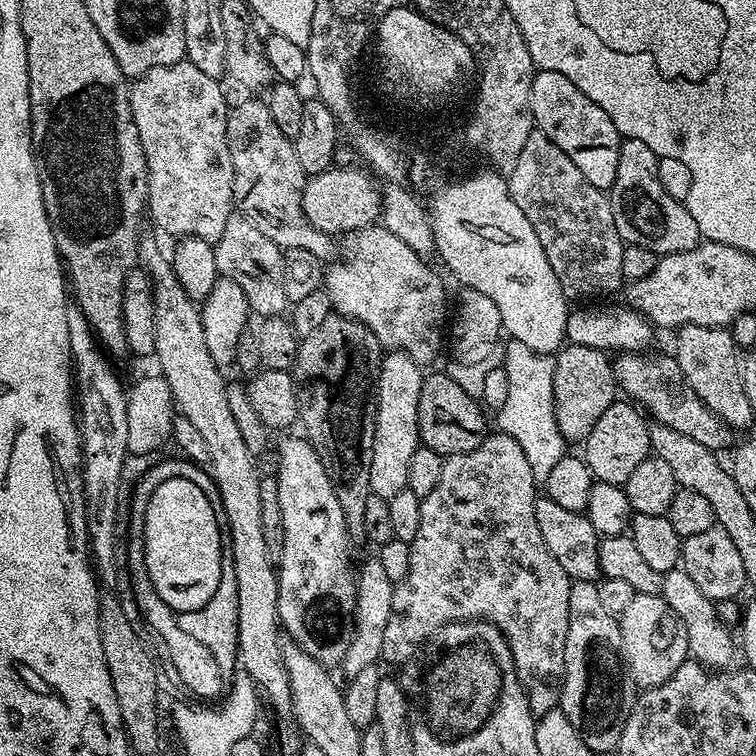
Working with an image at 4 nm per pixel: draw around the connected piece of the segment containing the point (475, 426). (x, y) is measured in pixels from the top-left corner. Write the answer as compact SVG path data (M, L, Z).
M429 371L422 382L422 394L418 394L418 430L420 443L425 448L434 450L439 456L466 454L484 441L485 409L481 401L466 394L449 376L447 371Z

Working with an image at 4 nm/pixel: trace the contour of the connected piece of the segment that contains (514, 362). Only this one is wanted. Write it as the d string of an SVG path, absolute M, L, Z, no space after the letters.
M509 339L504 345L508 383L508 397L504 405L495 413L495 427L506 433L518 446L522 446L522 454L526 454L526 462L530 465L530 474L534 474L537 485L547 485L550 470L566 454L566 442L556 425L554 418L554 366L555 359L547 352L535 352L523 342Z

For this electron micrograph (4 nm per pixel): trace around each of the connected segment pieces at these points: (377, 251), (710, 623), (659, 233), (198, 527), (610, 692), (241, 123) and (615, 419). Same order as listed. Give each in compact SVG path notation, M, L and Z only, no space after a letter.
M379 223L369 224L366 228L359 228L358 230L347 233L347 235L345 235L341 240L344 241L342 241L341 244L339 241L338 259L331 265L333 268L329 267L327 271L325 271L324 282L322 285L322 288L328 293L333 309L335 309L339 315L348 316L351 318L351 320L357 320L358 322L365 324L365 326L367 326L367 328L369 328L369 330L375 334L377 341L379 341L383 347L385 344L385 349L405 352L406 355L408 355L408 357L415 362L415 364L421 366L427 366L427 364L434 363L436 360L436 355L438 355L440 352L440 347L442 347L443 344L445 347L446 321L450 316L449 305L444 305L444 284L442 281L440 281L439 274L436 273L430 265L428 265L429 261L425 259L425 257L419 256L414 250L410 250L410 246L406 246L406 242L402 242L401 239L397 238L397 236L390 234L390 230L386 230Z
M682 566L670 570L664 573L660 595L668 603L670 610L678 614L682 626L686 626L691 659L697 660L709 670L727 669L733 663L731 660L738 656L737 641L732 641L733 629L721 620L717 605L710 598L706 598L702 590L698 590L694 578L690 578L690 574L686 574Z
M638 138L621 139L618 150L618 174L614 174L614 182L610 189L614 226L625 244L642 246L650 250L657 258L689 252L701 243L698 222L690 218L687 203L670 198L662 186L662 178L658 178L660 157L646 146L646 142L638 142Z
M172 478L154 490L150 506L146 506L143 524L144 565L158 598L162 598L172 610L194 610L197 606L206 606L206 601L214 594L216 576L220 576L220 552L216 540L222 534L222 524L215 517L209 499L194 482Z
M573 580L570 586L570 626L566 630L566 650L564 651L564 685L560 691L558 707L570 718L574 730L582 734L582 742L590 746L594 754L611 753L622 738L622 726L632 709L634 699L632 679L628 677L628 668L624 664L621 652L622 630L617 617L611 616L598 594L596 580Z
M244 100L241 104L233 103L228 110L226 122L226 138L230 150L230 162L234 162L234 198L233 205L238 209L239 215L245 216L270 242L274 242L280 249L310 250L314 258L321 262L328 262L334 256L334 240L329 233L320 232L304 217L302 210L302 194L306 179L302 165L298 163L298 154L294 154L292 141L282 134L282 130L270 115L267 103L260 100Z
M632 402L612 404L606 414L598 418L594 430L590 430L590 434L582 441L582 458L599 483L622 486L628 481L634 469L652 452L648 426L645 413Z

